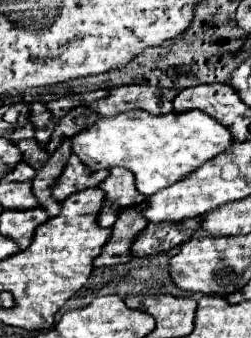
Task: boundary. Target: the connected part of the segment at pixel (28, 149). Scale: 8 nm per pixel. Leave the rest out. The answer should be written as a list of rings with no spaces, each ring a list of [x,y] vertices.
[[[23,139],[17,143],[19,151],[23,153],[23,161],[27,161],[33,169],[41,169],[43,167],[43,161],[47,161],[47,153],[41,145],[37,145],[35,139]]]

